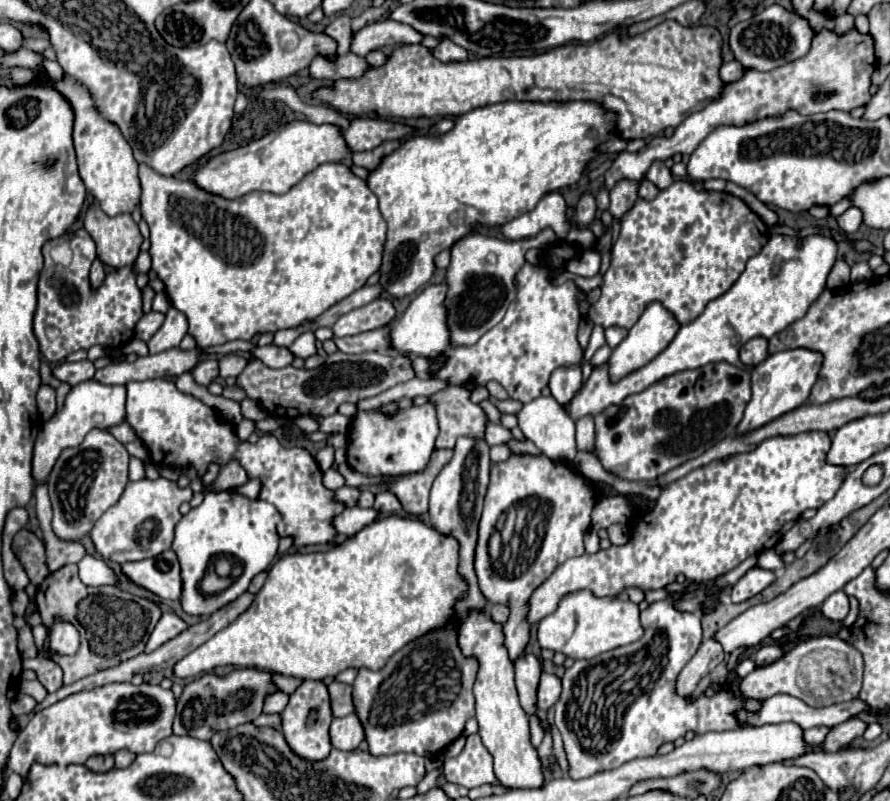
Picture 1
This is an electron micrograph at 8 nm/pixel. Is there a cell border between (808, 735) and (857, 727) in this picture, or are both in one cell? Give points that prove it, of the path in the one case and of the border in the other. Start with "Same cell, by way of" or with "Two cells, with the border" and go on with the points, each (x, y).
Two cells, with the border (819, 748), (820, 745), (823, 743), (823, 740), (825, 740), (825, 738), (827, 737), (827, 734), (829, 733), (830, 729)

